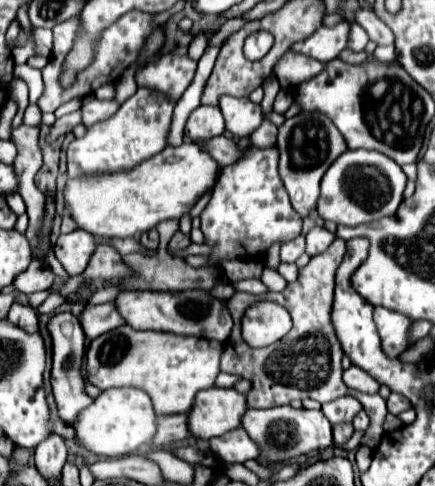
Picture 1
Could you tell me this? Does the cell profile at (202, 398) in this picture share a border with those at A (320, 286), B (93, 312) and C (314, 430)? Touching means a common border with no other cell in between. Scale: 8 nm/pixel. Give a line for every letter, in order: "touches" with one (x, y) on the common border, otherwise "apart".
A: touches (246, 401)
B: apart
C: touches (242, 416)

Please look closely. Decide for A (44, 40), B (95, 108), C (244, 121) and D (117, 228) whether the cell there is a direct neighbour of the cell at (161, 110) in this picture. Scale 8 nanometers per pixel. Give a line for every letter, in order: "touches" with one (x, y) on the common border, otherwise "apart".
A: apart
B: touches (104, 119)
C: apart
D: touches (120, 170)

